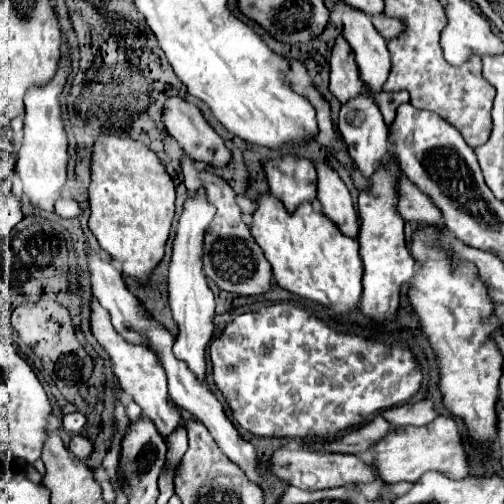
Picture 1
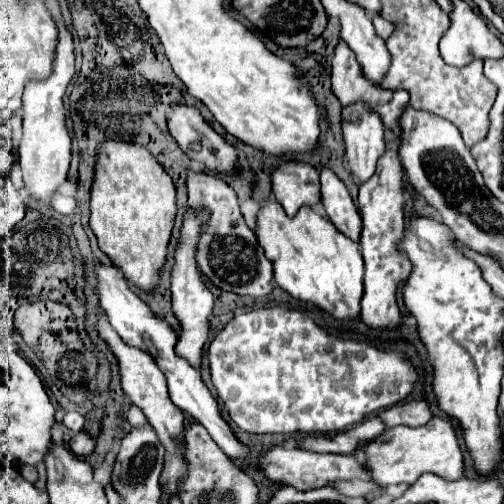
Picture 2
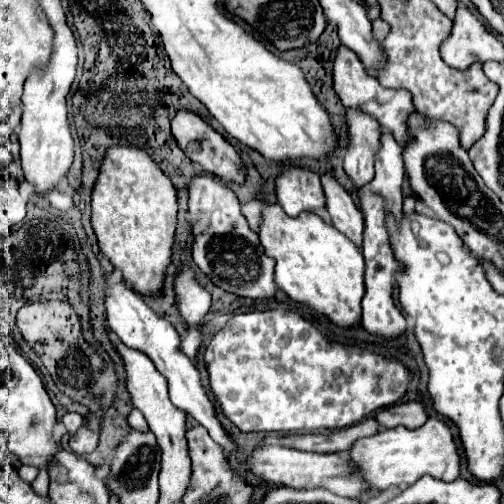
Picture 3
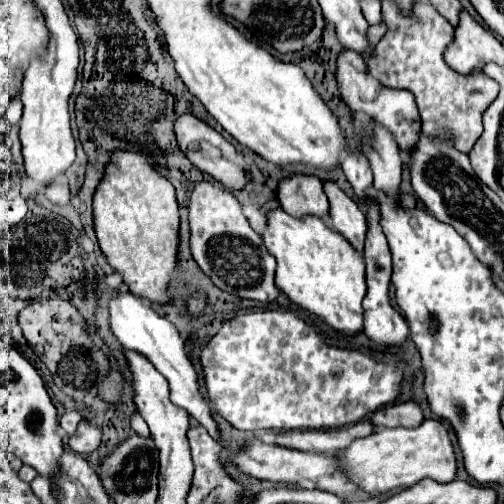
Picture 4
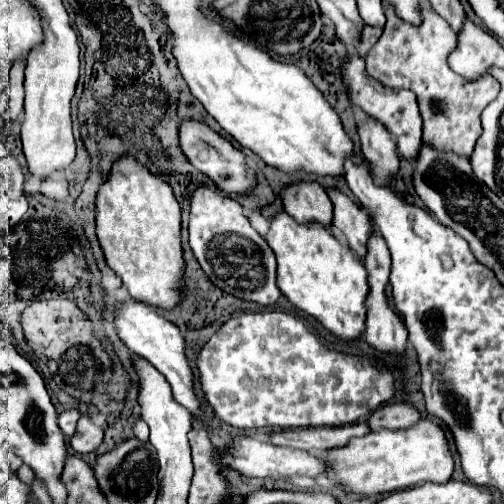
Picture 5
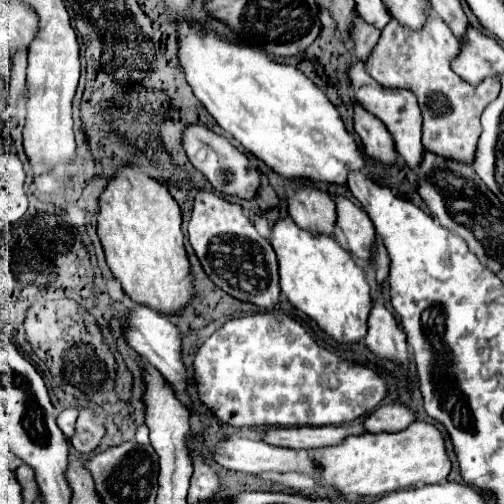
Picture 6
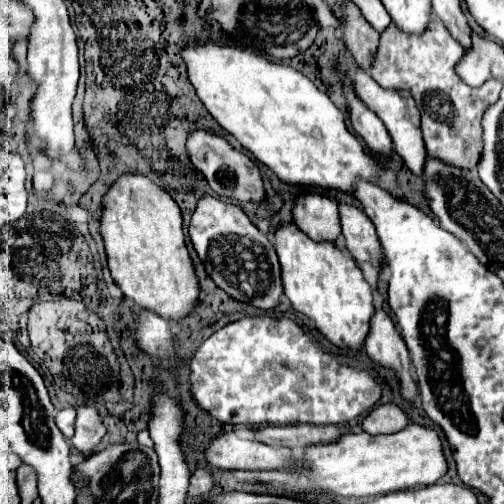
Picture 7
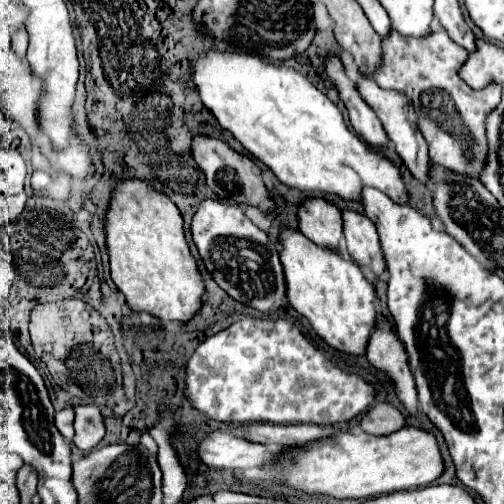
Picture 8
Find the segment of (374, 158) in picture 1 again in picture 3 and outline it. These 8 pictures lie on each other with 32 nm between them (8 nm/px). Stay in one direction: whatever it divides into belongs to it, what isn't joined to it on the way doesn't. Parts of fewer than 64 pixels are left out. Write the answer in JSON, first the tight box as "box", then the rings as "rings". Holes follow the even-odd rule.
{"box":[344,110,380,190],"rings":[[[346,110],[350,148],[344,156],[344,172],[354,182],[356,190],[366,186],[372,172],[372,156],[376,154],[376,140],[380,140],[380,124],[376,118],[362,114],[360,110]]]}

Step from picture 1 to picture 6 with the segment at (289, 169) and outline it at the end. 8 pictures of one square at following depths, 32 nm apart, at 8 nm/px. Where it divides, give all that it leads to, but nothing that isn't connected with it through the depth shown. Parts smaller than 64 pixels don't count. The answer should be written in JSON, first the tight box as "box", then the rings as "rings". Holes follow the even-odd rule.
{"box":[288,186,336,236],"rings":[[[302,186],[288,198],[290,218],[308,232],[334,236],[336,232],[336,202],[314,186]]]}

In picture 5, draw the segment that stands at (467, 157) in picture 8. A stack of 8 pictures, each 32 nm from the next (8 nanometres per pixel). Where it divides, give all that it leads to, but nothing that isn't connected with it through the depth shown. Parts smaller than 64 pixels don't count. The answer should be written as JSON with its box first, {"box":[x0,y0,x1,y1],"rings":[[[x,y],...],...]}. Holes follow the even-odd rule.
{"box":[366,2,500,158],"rings":[[[424,2],[422,8],[424,24],[420,24],[420,28],[404,24],[392,12],[392,8],[388,8],[388,4],[384,4],[384,10],[388,22],[380,40],[366,56],[366,72],[388,88],[408,88],[416,94],[420,114],[424,118],[424,144],[436,150],[454,152],[458,156],[470,158],[474,144],[482,132],[480,114],[500,92],[498,80],[486,76],[472,84],[470,80],[464,80],[462,76],[456,76],[456,72],[450,70],[448,54],[456,48],[458,40],[452,28],[448,28],[448,22],[436,16],[428,2]]]}

